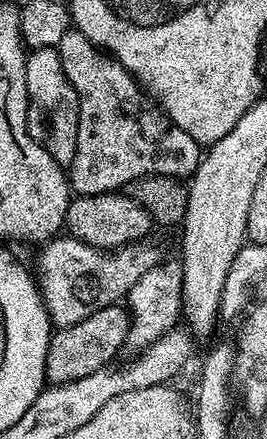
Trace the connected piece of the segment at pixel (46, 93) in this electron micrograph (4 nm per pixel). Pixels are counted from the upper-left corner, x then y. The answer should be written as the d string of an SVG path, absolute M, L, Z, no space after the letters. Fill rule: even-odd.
M36 47L27 56L25 65L27 86L27 132L41 145L59 166L70 168L77 149L79 132L79 98L61 69L61 57L53 47Z

